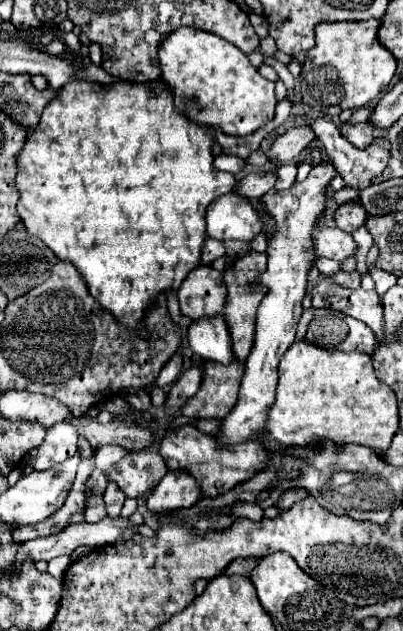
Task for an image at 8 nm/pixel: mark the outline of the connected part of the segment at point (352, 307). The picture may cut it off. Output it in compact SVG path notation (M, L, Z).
M319 277L317 287L311 291L315 307L329 307L351 315L363 323L367 323L377 339L385 337L385 321L383 321L383 305L381 297L375 291L357 289L349 293L349 289L341 289L333 285L329 277Z

